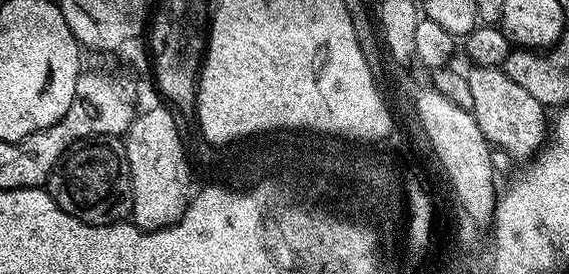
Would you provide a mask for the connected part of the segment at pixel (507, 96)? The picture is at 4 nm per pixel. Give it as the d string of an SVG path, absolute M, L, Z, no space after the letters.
M470 65L468 69L465 78L472 93L474 106L471 113L475 116L475 124L479 124L479 132L483 132L490 147L497 149L498 146L503 153L510 154L513 158L532 159L547 141L546 107L542 106L539 100L535 100L535 96L529 95L520 84L515 84L515 80L511 80L511 76L507 76L504 69L475 65Z

